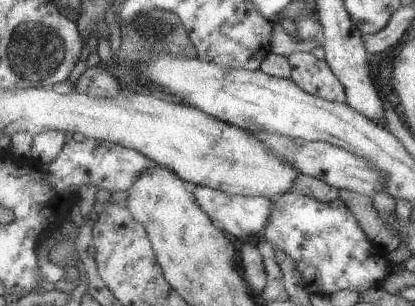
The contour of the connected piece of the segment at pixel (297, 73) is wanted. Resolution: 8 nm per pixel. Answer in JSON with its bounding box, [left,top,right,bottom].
[287,52,345,102]

